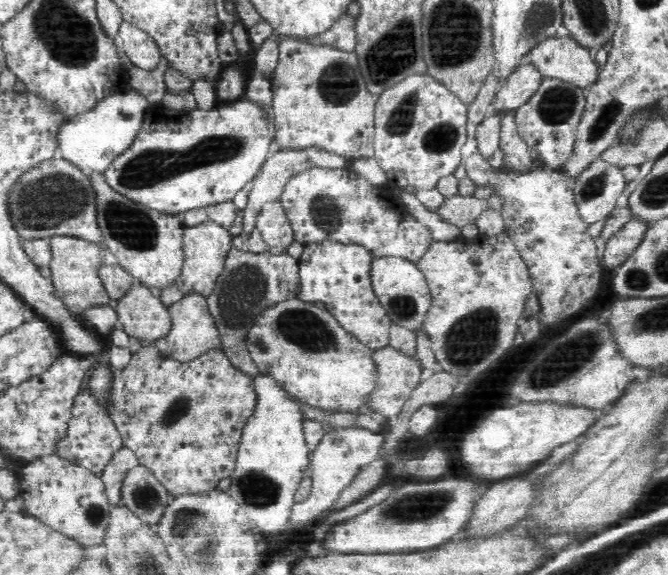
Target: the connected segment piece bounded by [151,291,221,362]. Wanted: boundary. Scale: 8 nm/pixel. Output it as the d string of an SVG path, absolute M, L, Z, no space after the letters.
M192 291L187 294L182 300L174 302L167 307L171 318L173 318L172 328L170 333L166 334L165 338L160 338L157 342L152 342L152 346L160 350L162 356L178 359L182 362L188 362L198 358L207 350L221 348L221 340L215 321L209 312L209 306L206 296L202 293Z

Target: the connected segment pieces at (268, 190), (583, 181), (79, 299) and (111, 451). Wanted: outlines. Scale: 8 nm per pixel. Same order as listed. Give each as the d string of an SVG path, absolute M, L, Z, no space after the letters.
M315 146L301 149L284 149L270 155L262 169L258 170L259 174L254 178L254 182L251 183L252 190L248 194L248 204L242 210L242 237L250 235L250 232L254 230L257 217L268 202L272 203L281 200L283 191L286 189L289 179L293 178L293 175L297 176L302 173L302 170L308 170L308 168L334 169L347 167L350 167L350 160L346 157Z
M596 158L576 178L573 189L582 219L588 224L606 219L619 206L619 197L626 186L622 167Z
M50 237L50 247L53 251L49 268L55 293L59 300L66 305L66 309L74 316L80 317L93 306L112 304L109 294L102 284L98 270L106 262L116 264L117 258L103 244L88 242L76 237Z
M84 389L74 400L67 433L57 442L57 454L66 461L86 467L100 476L117 450L123 447L121 434L118 433L109 411L100 406L98 397L90 389Z

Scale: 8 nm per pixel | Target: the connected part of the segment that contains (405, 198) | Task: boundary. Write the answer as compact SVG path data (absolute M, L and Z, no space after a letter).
M389 182L389 188L398 201L406 206L410 214L423 224L432 234L432 239L437 242L453 241L460 237L461 228L444 221L440 215L430 211L424 204L418 201L418 197L410 190L400 189L396 182Z

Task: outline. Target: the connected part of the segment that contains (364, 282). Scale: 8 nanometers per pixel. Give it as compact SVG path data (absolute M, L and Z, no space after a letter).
M335 241L304 245L298 259L300 292L297 299L309 303L322 302L346 331L376 351L389 345L389 328L393 324L372 289L370 270L374 256L361 245L342 245Z

